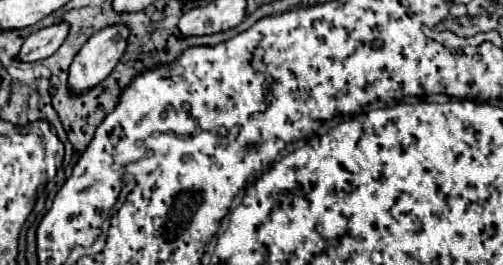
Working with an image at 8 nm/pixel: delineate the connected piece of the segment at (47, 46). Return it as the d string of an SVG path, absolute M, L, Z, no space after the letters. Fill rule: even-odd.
M58 22L52 26L46 26L34 34L30 34L20 50L20 56L24 62L38 62L48 56L52 56L66 40L70 30L68 22Z

